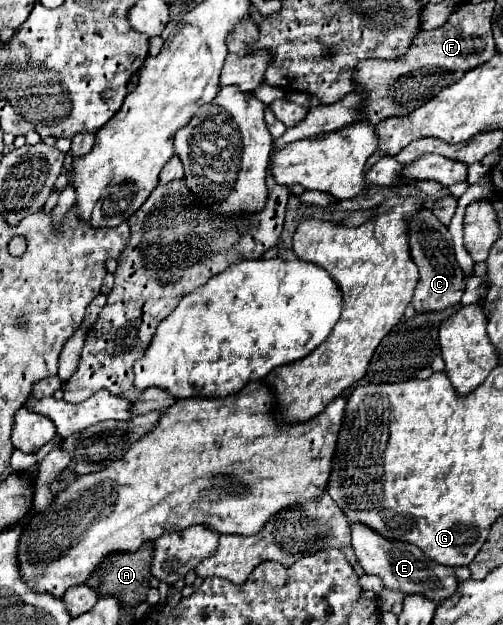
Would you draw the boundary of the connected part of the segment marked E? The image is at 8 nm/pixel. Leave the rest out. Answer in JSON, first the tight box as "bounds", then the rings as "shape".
{"bounds":[351,522,459,604],"shape":[[[351,522],[351,546],[355,550],[355,556],[361,564],[361,568],[367,574],[381,576],[385,588],[389,588],[389,590],[431,596],[431,600],[435,600],[439,604],[439,600],[443,600],[443,596],[451,596],[451,592],[455,592],[455,584],[459,584],[453,574],[453,568],[429,560],[413,544],[399,542],[399,540],[387,540],[385,536],[381,536],[379,532],[375,532],[373,528],[369,528],[361,522]]]}

